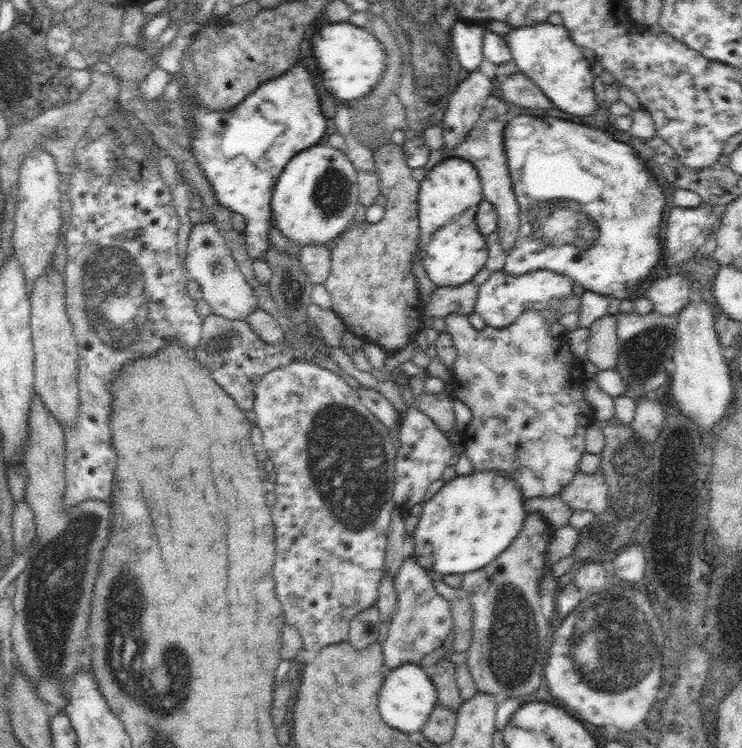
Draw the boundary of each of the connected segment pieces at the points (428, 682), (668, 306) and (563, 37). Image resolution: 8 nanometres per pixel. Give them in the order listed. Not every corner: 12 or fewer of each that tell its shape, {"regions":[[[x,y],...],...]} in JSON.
{"regions":[[[418,663],[391,670],[378,698],[380,716],[418,732],[437,704]],[[681,274],[654,281],[646,297],[654,311],[678,315],[691,302]],[[564,24],[512,27],[519,71],[558,108],[596,110],[592,64]]]}

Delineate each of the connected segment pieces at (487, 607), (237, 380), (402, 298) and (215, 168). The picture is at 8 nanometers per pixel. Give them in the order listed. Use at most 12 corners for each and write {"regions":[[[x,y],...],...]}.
{"regions":[[[555,529],[519,535],[464,574],[466,665],[499,701],[542,682],[553,624],[539,591]],[[211,313],[193,353],[240,410],[286,361],[247,320]],[[373,152],[385,213],[348,227],[324,282],[348,330],[404,351],[425,323],[419,184]],[[300,61],[228,112],[192,109],[192,153],[268,251],[271,198],[327,130]]]}

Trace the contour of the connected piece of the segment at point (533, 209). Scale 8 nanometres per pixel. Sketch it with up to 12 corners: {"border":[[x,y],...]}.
{"border":[[510,118],[503,271],[627,299],[666,187],[602,130]]}

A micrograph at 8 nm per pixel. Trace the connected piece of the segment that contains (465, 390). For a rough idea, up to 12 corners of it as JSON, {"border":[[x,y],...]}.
{"border":[[542,307],[445,318],[474,470],[559,495],[596,418]]}

